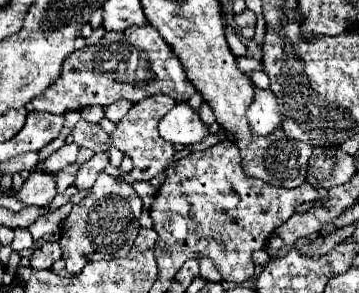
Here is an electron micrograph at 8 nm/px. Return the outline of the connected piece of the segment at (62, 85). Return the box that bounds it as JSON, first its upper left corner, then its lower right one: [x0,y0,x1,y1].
[32,24,194,116]

